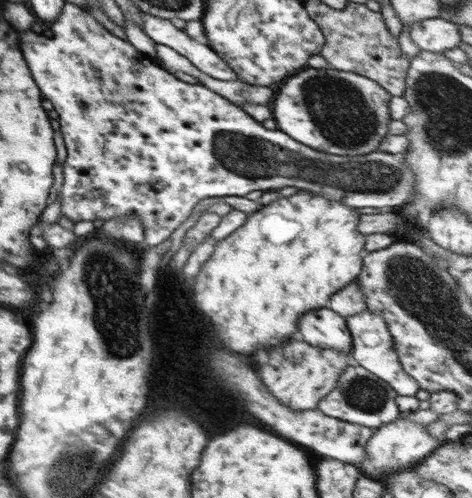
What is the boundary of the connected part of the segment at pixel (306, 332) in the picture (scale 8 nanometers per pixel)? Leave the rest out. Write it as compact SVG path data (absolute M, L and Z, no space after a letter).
M330 307L310 310L298 320L298 337L312 346L338 351L352 350L351 337L346 318Z

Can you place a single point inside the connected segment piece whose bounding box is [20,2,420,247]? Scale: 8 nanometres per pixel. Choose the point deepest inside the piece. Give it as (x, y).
(141, 142)

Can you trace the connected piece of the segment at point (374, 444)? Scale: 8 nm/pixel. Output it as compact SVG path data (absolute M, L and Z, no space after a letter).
M401 414L396 421L382 425L376 430L376 434L366 442L366 460L358 467L362 476L382 482L386 475L396 470L417 466L422 459L442 445L429 434L427 426L412 422L412 420L404 418L404 415Z

